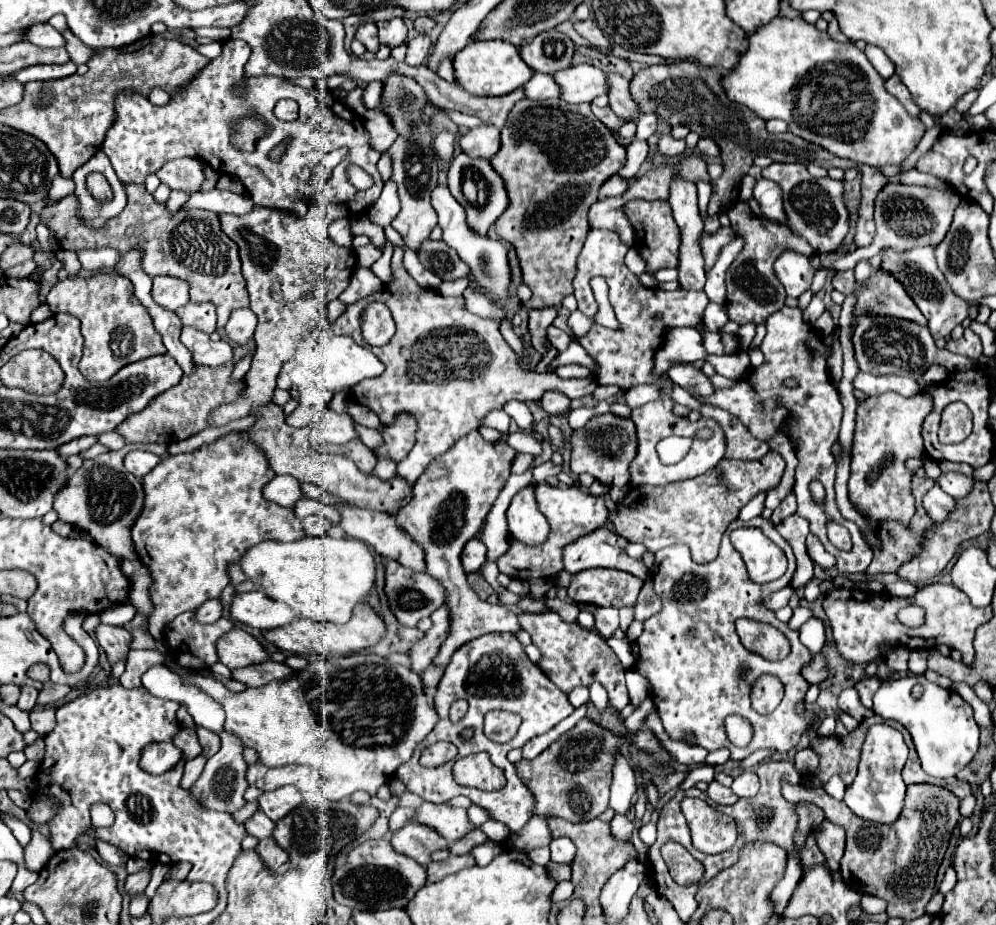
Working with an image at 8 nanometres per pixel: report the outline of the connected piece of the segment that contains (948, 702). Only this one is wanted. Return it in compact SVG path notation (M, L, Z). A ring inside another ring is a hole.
M910 675L904 679L882 681L880 689L873 697L873 711L886 720L902 723L916 745L916 753L922 761L922 769L940 779L956 777L976 755L980 729L972 717L972 707L952 689L942 689L936 683L930 683L924 675ZM920 683L926 687L926 697L912 699L912 687Z

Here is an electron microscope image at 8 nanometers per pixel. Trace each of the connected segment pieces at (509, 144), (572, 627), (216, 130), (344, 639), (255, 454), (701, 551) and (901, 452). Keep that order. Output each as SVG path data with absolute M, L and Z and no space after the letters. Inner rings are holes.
M522 99L516 107L512 107L506 121L510 123L502 127L500 151L490 159L492 169L504 181L510 201L506 211L494 223L496 235L498 239L510 243L516 249L522 269L522 281L534 293L526 307L540 309L560 305L560 301L572 293L576 257L590 231L586 223L586 211L590 209L590 203L598 199L600 185L620 171L622 163L626 161L626 153L624 147L618 145L614 137L608 133L608 129L602 127L598 119L594 119L590 103L570 105L562 99L546 99L542 103L534 103L530 99Z
M542 611L542 613L520 613L518 623L522 629L526 629L532 637L532 643L540 649L542 657L538 661L538 667L544 671L544 675L556 683L556 687L564 693L570 693L574 687L584 685L590 687L594 681L602 683L602 687L608 691L610 705L614 709L624 709L628 699L626 683L624 683L624 667L620 665L620 659L614 655L614 651L606 645L606 641L588 629L582 629L578 623L564 623L558 613L554 611Z
M232 41L222 43L222 53L212 59L206 67L202 67L188 83L178 91L178 95L170 95L170 101L164 107L152 105L142 93L138 91L120 91L114 101L116 107L116 121L108 129L106 139L100 147L100 151L106 153L110 159L116 175L124 183L144 183L148 173L156 173L166 161L178 159L178 157L198 157L206 165L210 165L214 171L234 175L238 177L246 191L250 193L250 199L260 207L274 207L284 209L290 207L290 203L312 203L312 173L314 173L314 157L308 157L308 143L304 141L304 131L314 131L318 125L318 117L324 111L328 111L328 117L324 119L326 137L340 137L340 147L348 149L348 155L340 163L340 199L336 205L348 205L354 211L354 199L360 197L360 191L354 189L346 181L344 167L348 163L356 165L356 149L370 149L362 143L362 133L350 133L350 119L358 123L358 113L342 105L340 101L328 99L324 105L320 105L318 115L314 111L314 91L306 91L302 87L286 83L282 77L250 77L248 79L248 93L246 99L236 97L232 93L232 85L244 77L244 65L250 57L250 47L244 41ZM280 99L294 99L300 107L298 119L288 123L280 121L274 115L274 107ZM228 109L260 109L260 113L266 117L266 121L274 127L272 133L262 139L254 153L240 153L228 147ZM340 115L348 115L348 127L346 121L342 125ZM294 135L294 143L286 151L286 159L282 157L280 163L272 163L268 159L268 153L272 147L276 147L284 137Z
M358 603L352 611L352 617L348 623L320 623L314 619L294 619L292 623L288 623L286 627L278 627L278 629L270 629L270 631L262 631L264 639L270 641L272 645L276 645L278 649L296 653L296 655L324 655L324 657L336 657L336 655L348 655L354 653L358 649L370 647L374 643L378 643L378 639L384 635L384 621L380 619L380 615L368 605L368 603Z
M230 433L218 441L186 455L168 455L142 479L144 507L132 525L132 541L140 561L150 569L150 599L154 611L150 613L150 631L154 639L162 641L164 627L180 613L198 609L204 601L216 599L230 583L226 565L238 561L254 543L268 539L298 541L304 537L300 519L292 509L270 503L262 497L262 487L274 477L268 469L264 453L246 441L244 433Z
M770 451L770 455L756 461L722 459L718 467L698 479L686 479L666 487L632 487L618 503L618 513L610 515L610 521L618 535L630 543L644 545L652 553L666 545L684 543L698 563L708 563L718 555L720 537L730 521L738 517L738 511L758 493L774 489L780 483L782 473L784 459L776 451Z
M926 391L908 399L886 393L858 403L848 489L854 505L864 515L868 515L874 525L884 519L894 519L908 525L910 517L914 515L914 499L910 495L912 471L904 467L904 461L908 457L922 457L924 445L920 427L930 411L934 411L934 401L932 395Z

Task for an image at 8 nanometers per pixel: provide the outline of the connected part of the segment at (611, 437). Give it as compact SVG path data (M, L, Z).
M596 415L570 437L570 469L572 473L590 473L606 487L626 487L630 483L630 463L638 453L636 425L632 419L618 415Z

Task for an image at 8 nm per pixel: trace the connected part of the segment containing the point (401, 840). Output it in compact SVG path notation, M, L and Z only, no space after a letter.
M408 823L402 829L394 831L390 843L398 853L412 857L420 865L426 865L434 851L446 849L448 845L448 841L442 839L436 831L430 831L428 827L416 823Z

